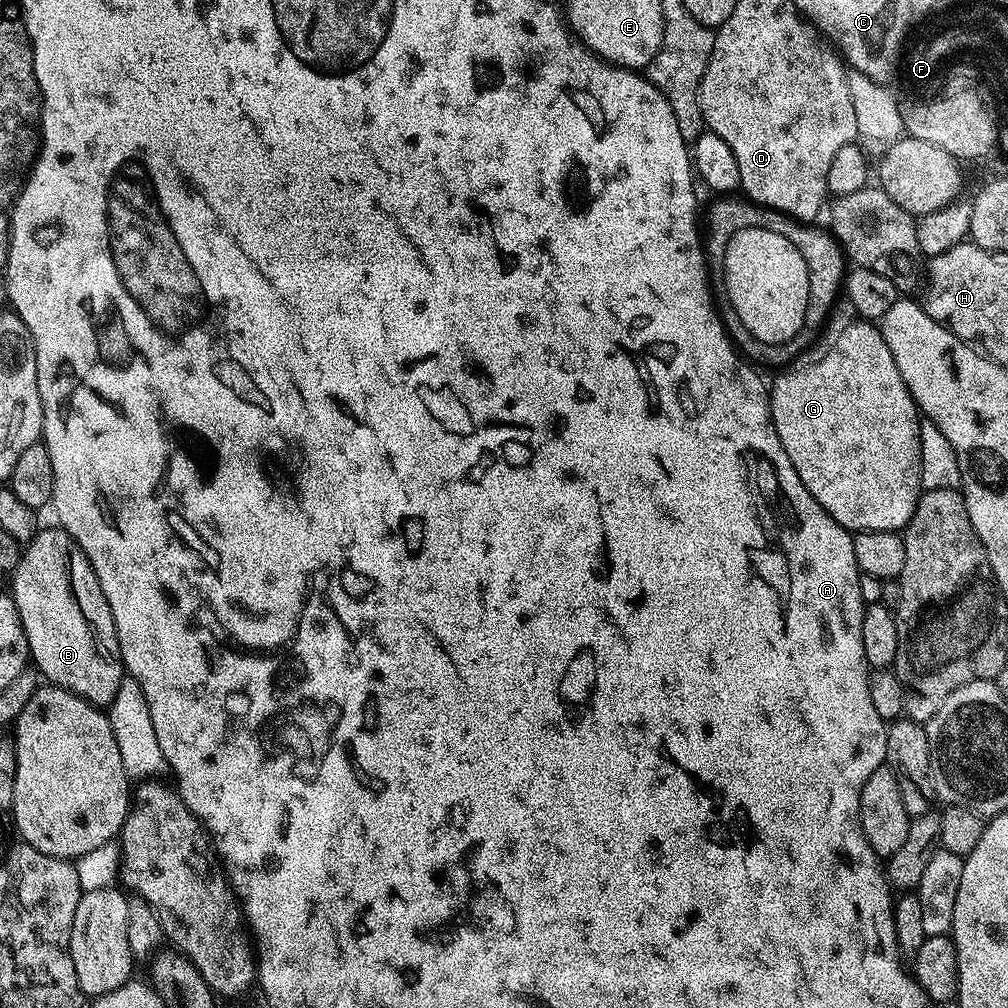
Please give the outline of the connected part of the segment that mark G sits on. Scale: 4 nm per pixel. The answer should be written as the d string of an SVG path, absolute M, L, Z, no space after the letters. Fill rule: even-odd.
M853 322L838 336L838 342L830 346L830 350L815 357L813 364L793 363L775 374L776 381L770 384L772 402L772 421L774 430L778 430L778 438L782 438L782 446L786 454L790 454L790 462L794 462L794 470L798 470L798 478L802 478L802 486L814 494L818 506L834 518L849 532L869 532L870 530L886 530L900 532L908 527L910 518L920 500L920 422L921 415L914 398L906 390L906 382L902 382L902 374L898 374L898 365L894 363L894 354L890 354L890 346L886 346L886 338L882 338L879 327L872 322Z

